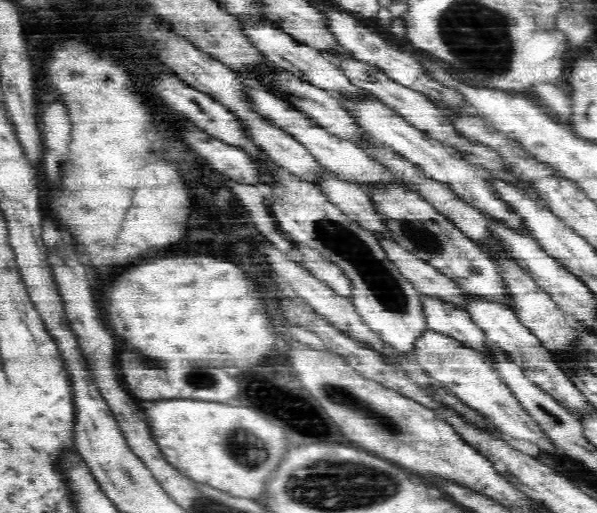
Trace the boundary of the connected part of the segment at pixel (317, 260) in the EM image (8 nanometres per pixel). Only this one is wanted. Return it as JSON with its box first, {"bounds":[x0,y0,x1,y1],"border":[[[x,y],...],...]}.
{"bounds":[295,244,354,300],"border":[[[295,244],[296,248],[302,249],[305,253],[306,268],[315,277],[328,284],[337,294],[352,300],[354,284],[346,272],[334,264],[331,260],[323,258],[316,250],[303,248]]]}

